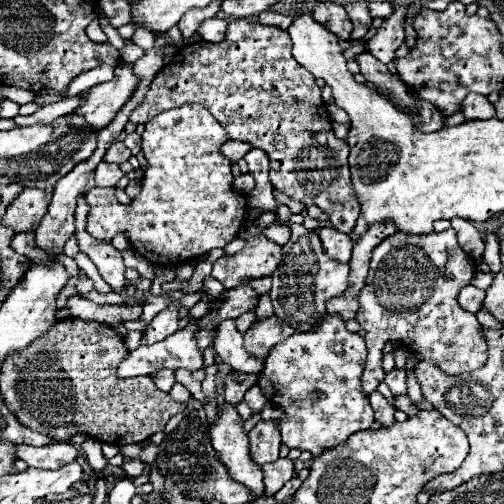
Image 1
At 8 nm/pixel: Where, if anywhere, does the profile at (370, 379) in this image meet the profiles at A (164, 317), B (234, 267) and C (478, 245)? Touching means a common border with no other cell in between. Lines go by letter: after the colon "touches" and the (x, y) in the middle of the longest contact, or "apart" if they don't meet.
A: apart
B: apart
C: touches (462, 247)

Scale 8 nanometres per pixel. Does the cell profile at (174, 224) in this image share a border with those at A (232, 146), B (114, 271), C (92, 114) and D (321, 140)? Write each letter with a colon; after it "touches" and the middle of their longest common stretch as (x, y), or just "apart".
A: touches (222, 152)
B: touches (87, 219)
C: apart
D: touches (200, 105)

